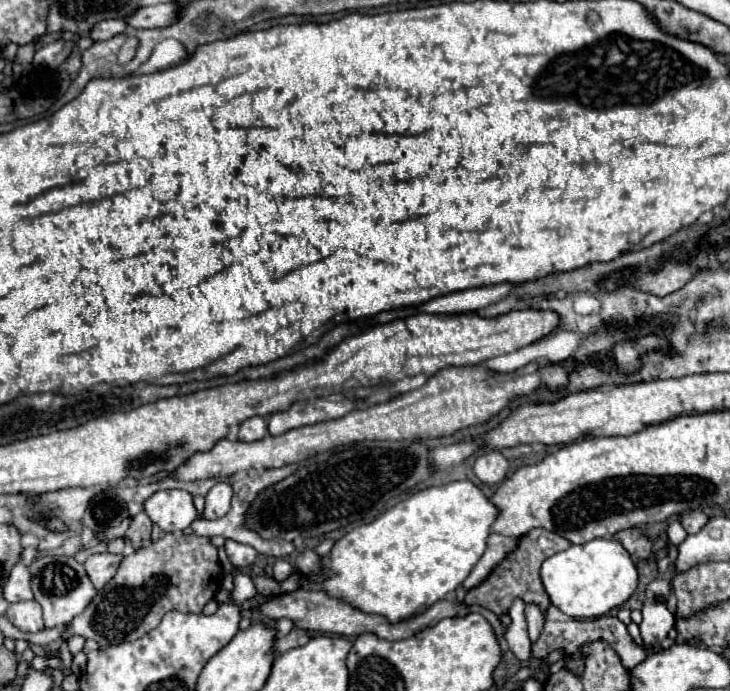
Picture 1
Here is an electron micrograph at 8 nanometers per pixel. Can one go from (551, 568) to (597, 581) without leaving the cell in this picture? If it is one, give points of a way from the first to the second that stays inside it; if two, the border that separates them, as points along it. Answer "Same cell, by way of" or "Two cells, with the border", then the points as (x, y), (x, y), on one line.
Same cell, by way of (588, 577)

